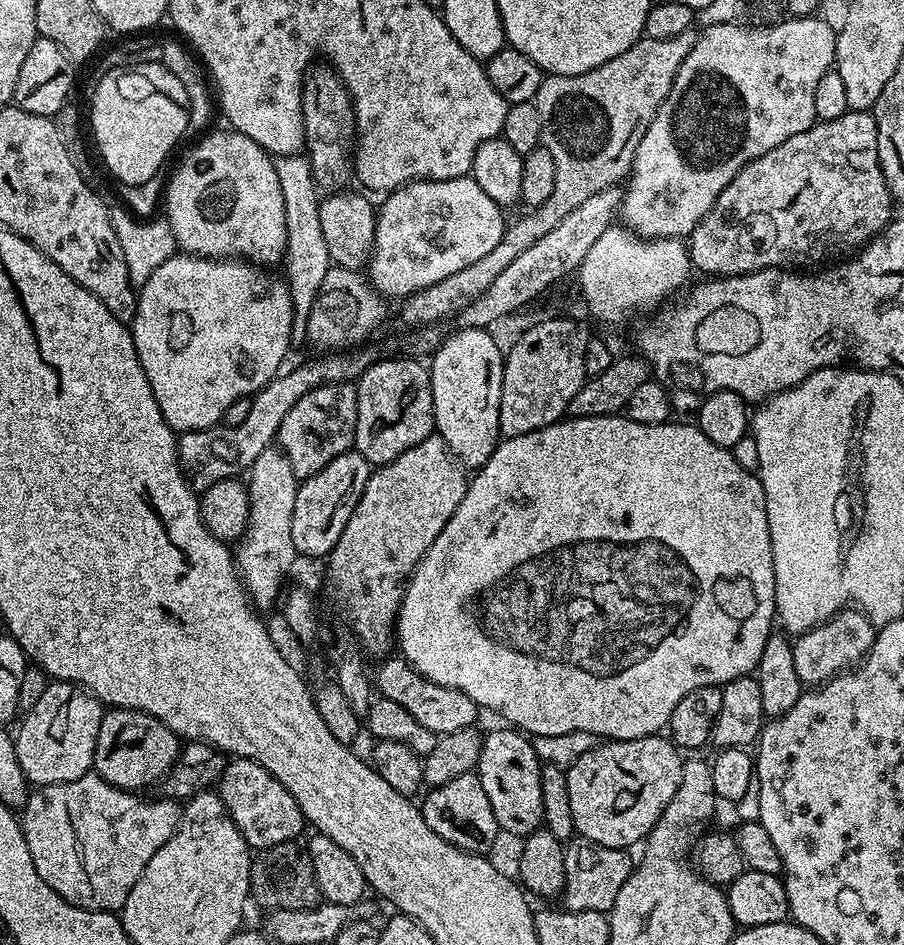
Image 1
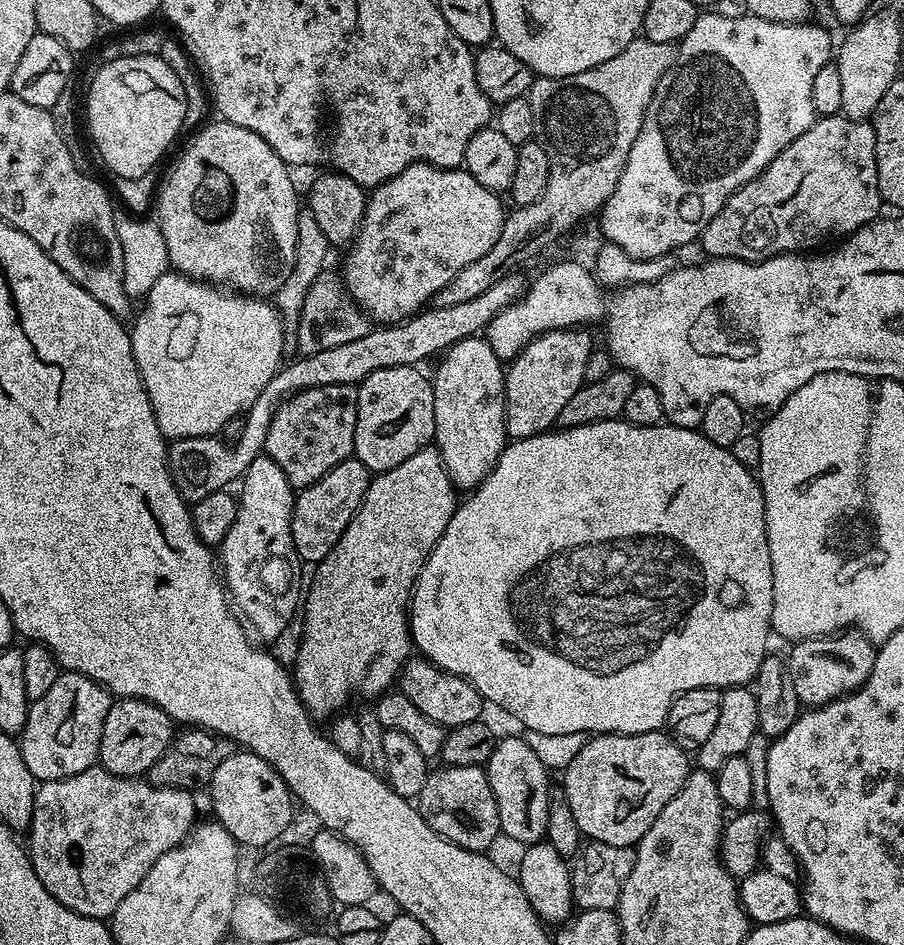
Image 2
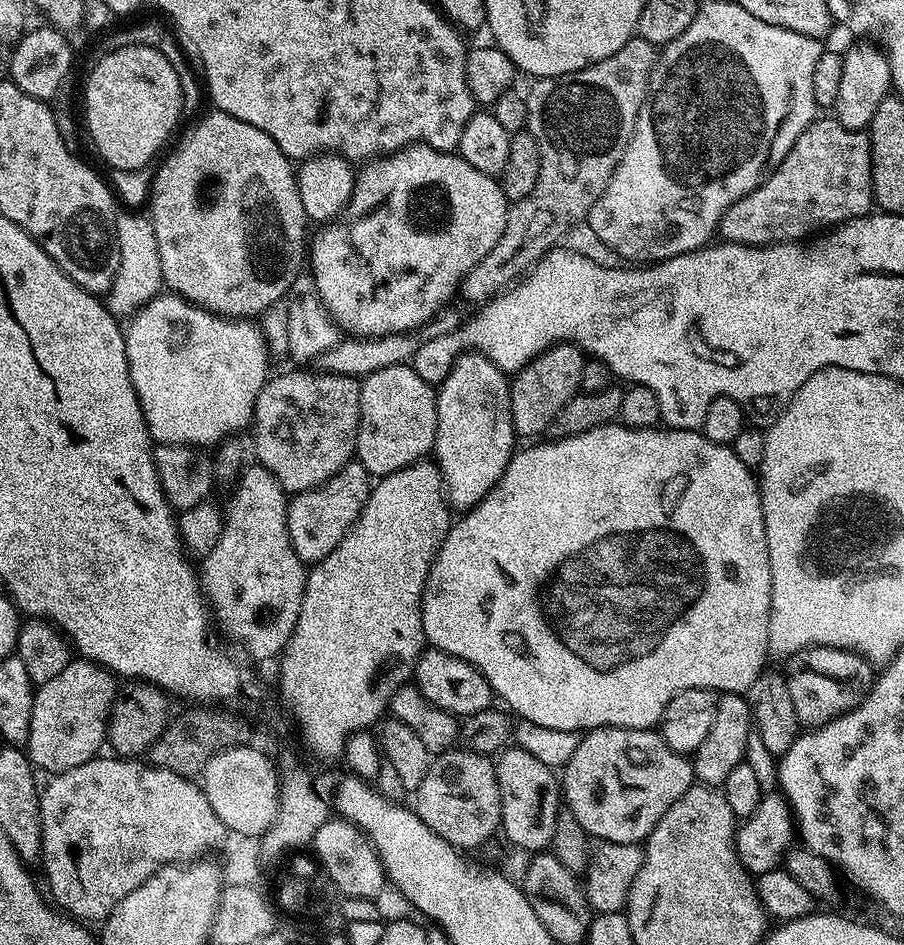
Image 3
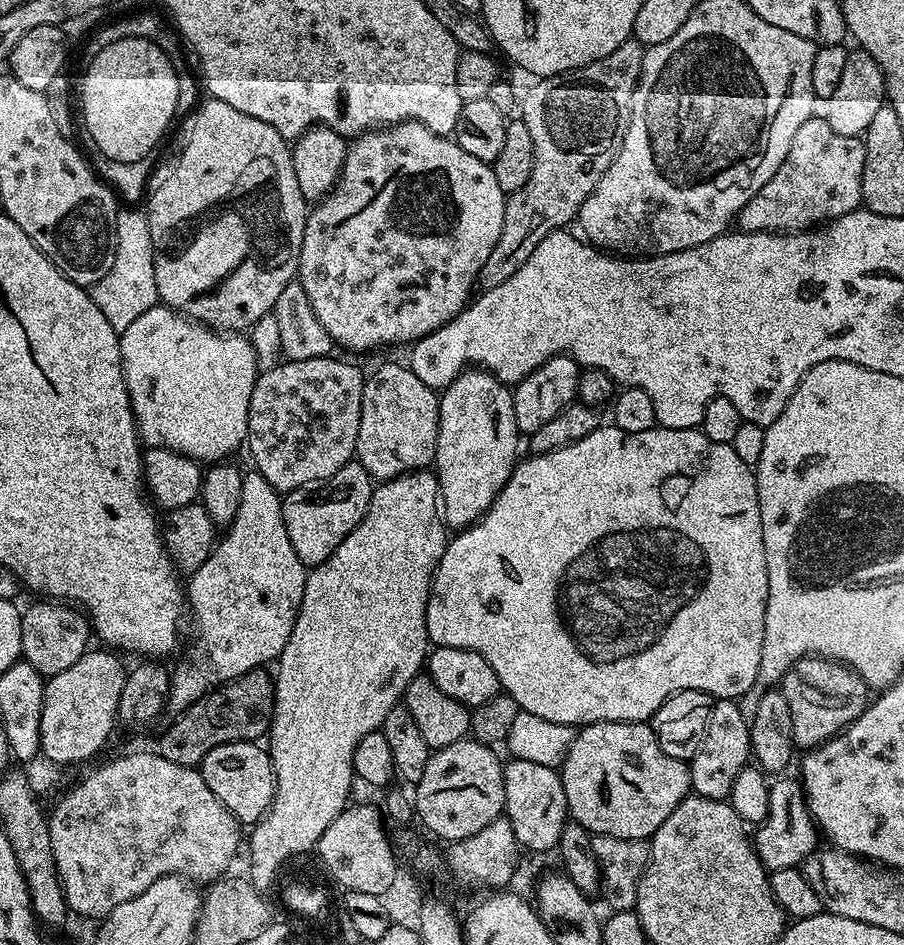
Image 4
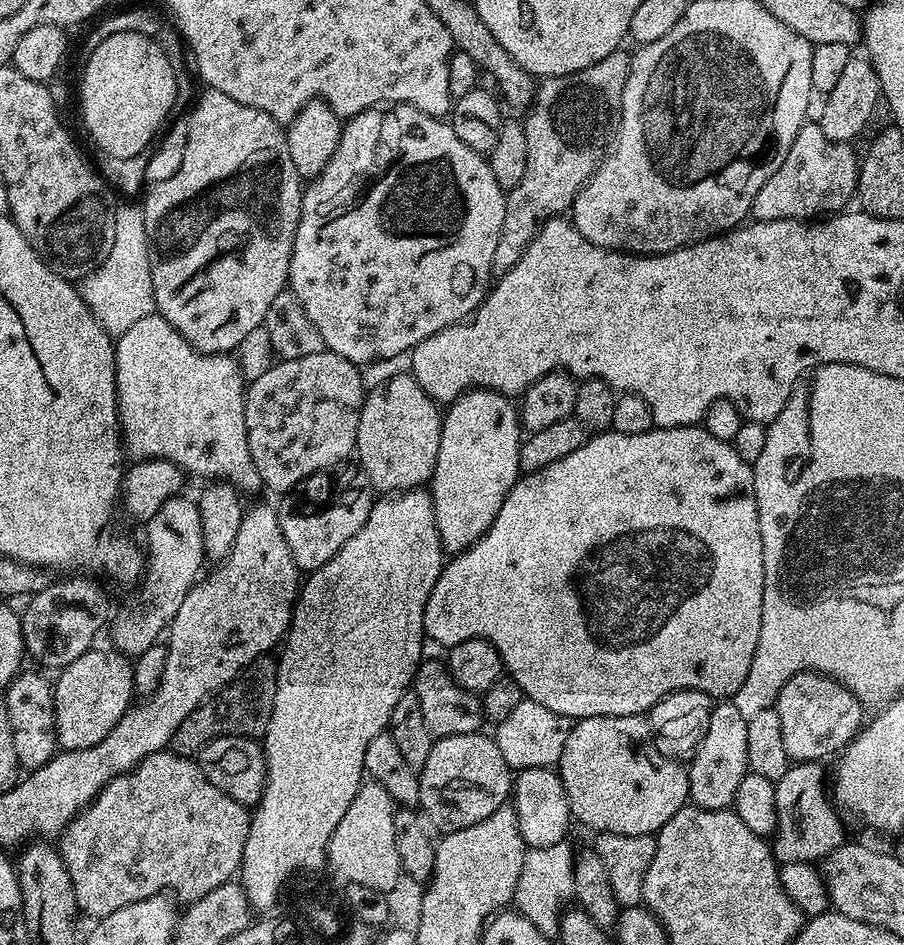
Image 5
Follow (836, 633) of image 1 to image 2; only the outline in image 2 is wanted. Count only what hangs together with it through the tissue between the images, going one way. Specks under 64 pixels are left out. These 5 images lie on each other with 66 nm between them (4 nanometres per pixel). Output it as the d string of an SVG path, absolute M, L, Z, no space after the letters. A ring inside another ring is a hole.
M844 630L831 636L813 636L811 640L798 640L791 645L786 655L790 682L794 682L801 705L819 706L829 704L855 692L870 678L878 651L873 641L862 633Z

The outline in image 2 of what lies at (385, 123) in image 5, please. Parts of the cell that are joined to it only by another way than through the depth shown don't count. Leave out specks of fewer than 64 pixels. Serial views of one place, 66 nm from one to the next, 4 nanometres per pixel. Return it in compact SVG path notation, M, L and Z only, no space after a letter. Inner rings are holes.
M425 163L406 166L406 170L402 170L400 174L390 178L385 184L379 184L377 188L371 189L370 195L367 197L360 230L356 233L356 239L345 251L349 252L344 256L342 279L347 292L355 300L361 311L373 321L401 322L415 316L425 305L435 301L437 294L442 290L442 286L446 286L446 282L450 282L450 278L454 278L454 274L458 274L458 270L466 270L466 266L470 266L470 262L478 262L478 258L482 258L482 254L486 254L486 250L490 250L494 246L494 242L498 242L498 234L506 219L506 207L504 208L504 204L500 200L503 199L497 193L486 190L486 186L482 186L482 182L478 182L478 178L474 178L464 171L463 167L435 168L432 164Z

